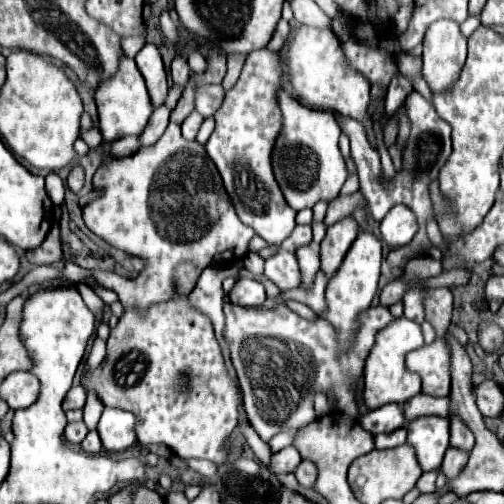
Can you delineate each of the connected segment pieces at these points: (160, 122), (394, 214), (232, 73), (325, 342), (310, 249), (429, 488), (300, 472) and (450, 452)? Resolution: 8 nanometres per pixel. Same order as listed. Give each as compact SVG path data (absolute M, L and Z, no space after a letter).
M160 106L160 108L154 110L154 114L150 116L150 122L146 126L146 130L138 138L140 146L150 146L150 144L154 144L164 134L164 130L168 126L168 116L170 116L170 110L166 106Z
M394 206L390 214L380 222L380 234L382 240L390 248L400 248L410 244L414 234L418 232L418 222L414 222L414 214L406 210L406 206Z
M230 54L228 56L228 72L226 72L226 78L222 80L224 92L228 92L236 84L236 80L240 76L240 70L244 66L244 58L246 58L244 54Z
M224 304L224 316L224 338L238 374L244 410L252 428L264 442L286 428L302 428L316 420L312 406L312 396L316 392L336 396L338 410L354 414L358 406L354 398L350 398L350 380L362 376L378 330L386 328L386 324L394 320L392 314L386 312L386 306L366 310L366 314L362 314L362 330L358 330L354 350L338 358L334 330L330 330L330 322L322 318L306 320L282 304L274 308L242 308L236 304Z
M310 242L308 246L302 246L302 248L296 250L300 272L302 272L302 284L300 284L302 288L308 288L314 282L314 276L320 270L320 266L318 266L318 262L320 262L318 250L320 250L320 244L316 244L316 242Z
M424 472L424 474L420 476L416 488L420 490L420 494L432 494L432 492L436 492L434 482L436 482L436 472Z
M302 460L298 470L294 472L298 482L304 486L304 488L314 488L314 482L316 482L316 470L314 470L314 464L312 462L306 462Z
M450 446L446 450L444 462L442 462L442 470L444 470L446 478L456 478L460 474L460 470L466 466L468 456L470 456L470 452L464 452L464 450L458 450L458 448Z

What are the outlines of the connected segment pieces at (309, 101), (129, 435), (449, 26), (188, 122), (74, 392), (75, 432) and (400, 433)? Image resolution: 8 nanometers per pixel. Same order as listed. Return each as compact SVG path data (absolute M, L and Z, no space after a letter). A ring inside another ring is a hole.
M300 26L284 50L284 62L288 68L292 94L304 106L314 110L340 112L342 116L356 120L366 118L366 108L370 102L370 82L364 78L364 74L350 68L342 52L342 42L334 34L334 30Z
M104 408L102 418L98 422L98 434L104 444L106 452L124 452L136 442L136 416L118 410L118 408Z
M442 18L428 26L422 62L422 76L432 92L450 88L466 62L466 38L458 22Z
M192 112L192 114L184 120L184 124L182 124L182 136L184 136L186 140L196 140L196 132L198 132L202 120L204 120L204 118L202 118L198 112Z
M72 386L64 398L64 410L78 410L86 404L86 390L82 386Z
M80 420L80 422L70 422L70 424L66 426L66 430L64 430L66 440L72 442L72 444L80 444L80 442L86 438L86 434L88 434L88 428L86 428L84 420Z
M400 428L400 430L394 430L390 434L378 434L376 436L376 448L378 450L384 450L384 448L396 448L400 444L406 442L406 428Z

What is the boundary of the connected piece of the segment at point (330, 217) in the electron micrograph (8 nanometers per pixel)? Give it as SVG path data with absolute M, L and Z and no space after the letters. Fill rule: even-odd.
M354 192L354 194L350 194L350 196L338 196L338 198L334 198L334 200L330 202L330 206L328 206L324 224L326 224L326 226L332 226L332 224L336 224L338 220L346 218L346 216L350 214L350 210L354 210L354 206L358 206L358 202L362 202L362 204L366 202L360 192Z

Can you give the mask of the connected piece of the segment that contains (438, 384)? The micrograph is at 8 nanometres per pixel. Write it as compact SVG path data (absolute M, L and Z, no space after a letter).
M446 338L414 350L406 358L406 366L420 374L422 392L430 396L450 396L450 346Z

